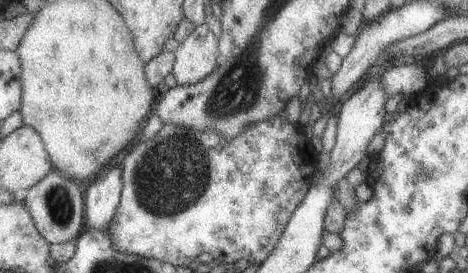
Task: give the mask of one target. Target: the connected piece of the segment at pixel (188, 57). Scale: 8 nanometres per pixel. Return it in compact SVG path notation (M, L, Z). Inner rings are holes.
M209 24L198 26L178 48L173 72L181 85L203 82L217 70L220 58L220 36Z

